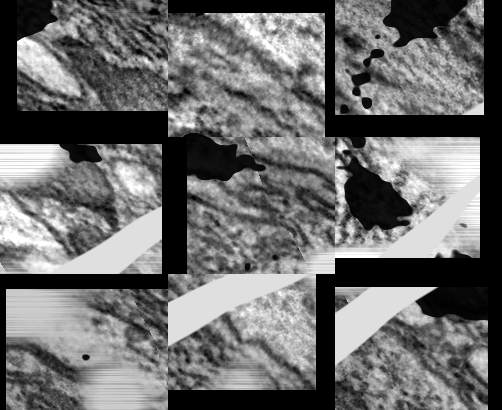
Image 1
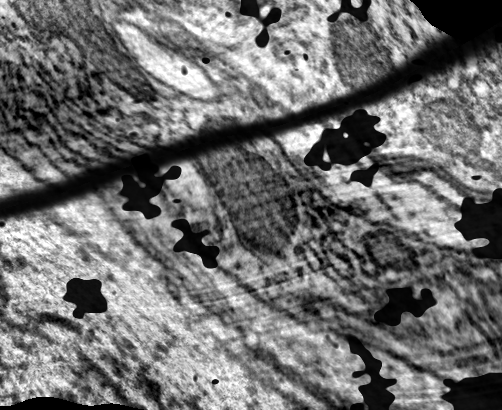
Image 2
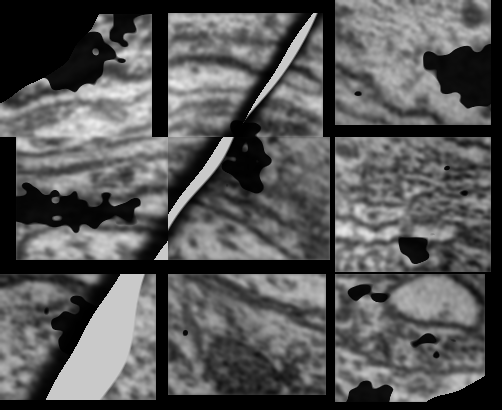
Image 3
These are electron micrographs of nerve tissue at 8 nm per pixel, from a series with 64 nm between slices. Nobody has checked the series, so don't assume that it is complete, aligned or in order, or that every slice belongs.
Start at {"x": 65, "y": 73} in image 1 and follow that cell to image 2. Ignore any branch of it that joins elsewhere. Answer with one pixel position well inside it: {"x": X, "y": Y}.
{"x": 169, "y": 67}

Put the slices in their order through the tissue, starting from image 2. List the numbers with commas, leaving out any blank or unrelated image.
2, 1, 3

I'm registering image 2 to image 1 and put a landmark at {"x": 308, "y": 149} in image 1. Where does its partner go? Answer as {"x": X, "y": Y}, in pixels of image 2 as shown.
{"x": 343, "y": 359}

